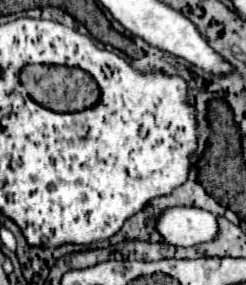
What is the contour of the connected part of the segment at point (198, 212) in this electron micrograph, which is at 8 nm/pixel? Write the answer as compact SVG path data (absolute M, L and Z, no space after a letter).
M167 208L155 218L155 228L167 244L195 246L217 236L215 214L203 208Z

